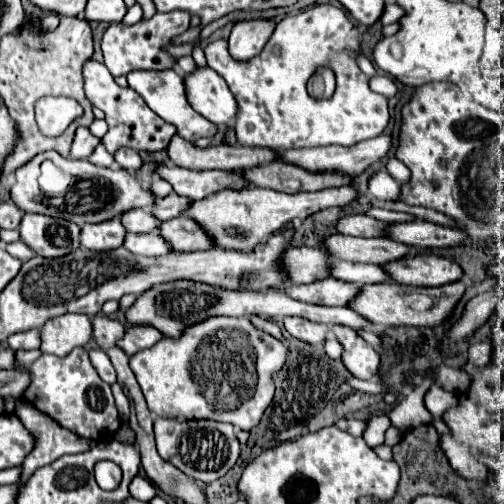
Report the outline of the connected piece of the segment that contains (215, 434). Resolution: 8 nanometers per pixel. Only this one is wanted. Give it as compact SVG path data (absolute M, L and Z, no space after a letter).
M156 418L154 432L156 432L158 454L162 456L162 460L170 462L186 476L204 484L210 484L220 476L224 476L240 456L240 443L230 424L218 424L212 420L178 422L168 418Z

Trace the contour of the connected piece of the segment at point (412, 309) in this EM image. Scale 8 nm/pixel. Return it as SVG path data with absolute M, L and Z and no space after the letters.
M384 282L384 284L366 284L362 286L362 292L352 300L352 310L356 310L360 316L370 320L372 324L380 328L392 328L392 326L416 326L416 328L434 328L446 322L460 298L464 296L466 284L452 282L438 288L416 288L416 286L402 286L398 282Z

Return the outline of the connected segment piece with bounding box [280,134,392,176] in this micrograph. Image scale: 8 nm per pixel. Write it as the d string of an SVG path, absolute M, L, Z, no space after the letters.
M380 134L354 146L318 146L280 152L280 160L298 164L312 172L340 170L350 176L362 174L366 168L388 156L392 150L392 136Z

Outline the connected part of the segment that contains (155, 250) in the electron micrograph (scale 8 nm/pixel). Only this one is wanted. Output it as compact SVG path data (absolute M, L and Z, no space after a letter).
M158 232L128 234L124 248L128 248L134 254L142 254L142 256L164 256L172 252L172 246Z

